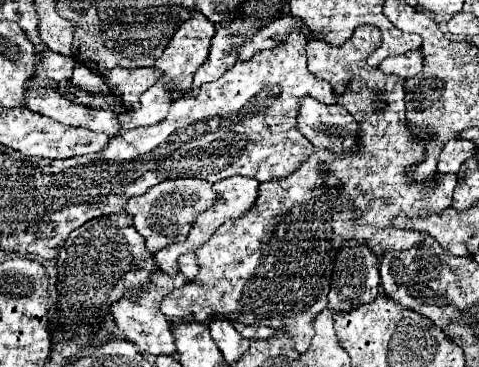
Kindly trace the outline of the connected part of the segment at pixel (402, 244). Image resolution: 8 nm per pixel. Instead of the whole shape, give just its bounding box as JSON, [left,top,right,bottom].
[161,25,457,351]

